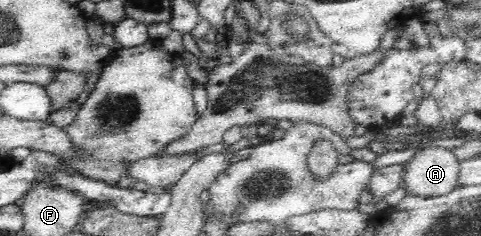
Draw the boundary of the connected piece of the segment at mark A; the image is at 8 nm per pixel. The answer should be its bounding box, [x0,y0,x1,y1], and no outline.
[402,147,460,198]

